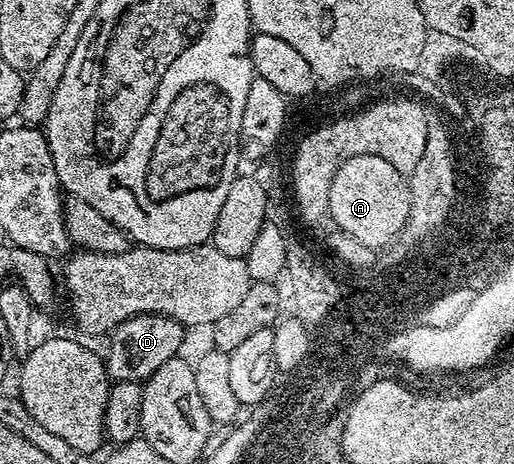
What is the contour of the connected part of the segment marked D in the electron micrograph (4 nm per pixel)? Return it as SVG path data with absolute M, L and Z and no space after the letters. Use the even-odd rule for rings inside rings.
M134 315L114 328L110 352L104 355L107 376L114 381L145 381L164 361L175 358L188 334L187 328L167 315Z

